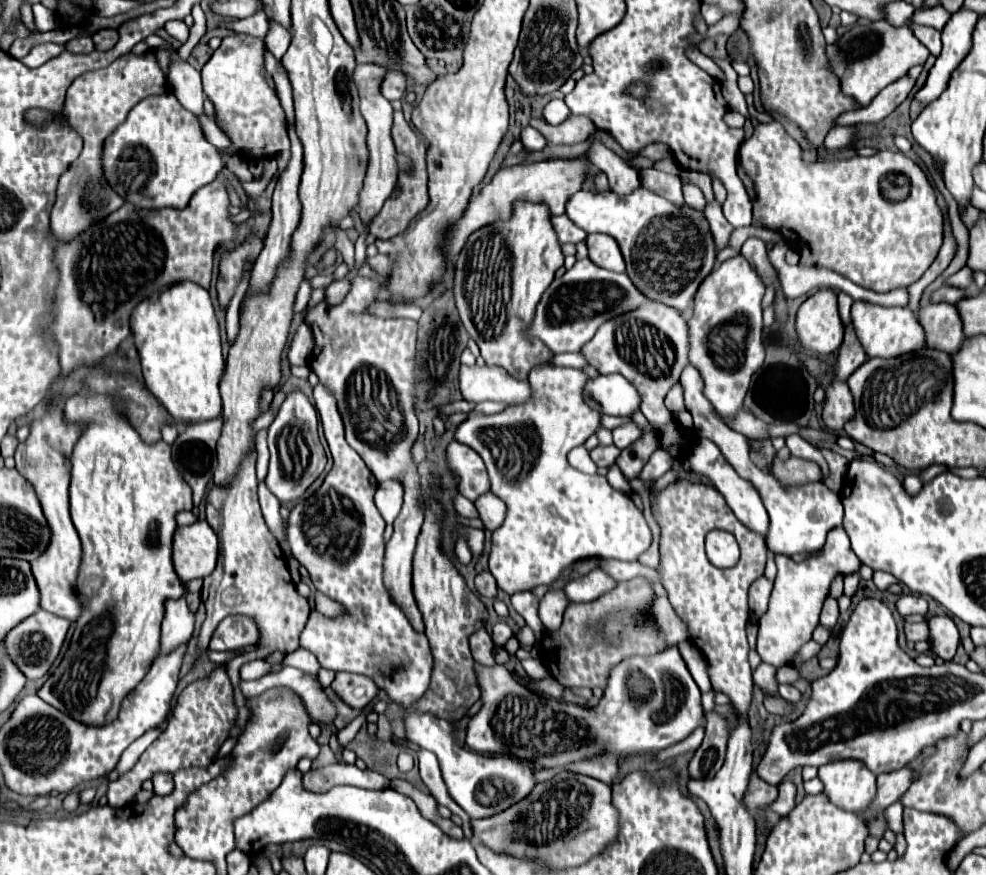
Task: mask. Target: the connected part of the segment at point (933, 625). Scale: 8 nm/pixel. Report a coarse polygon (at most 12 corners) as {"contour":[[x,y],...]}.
{"contour":[[948,615],[928,619],[930,651],[950,661],[960,633]]}

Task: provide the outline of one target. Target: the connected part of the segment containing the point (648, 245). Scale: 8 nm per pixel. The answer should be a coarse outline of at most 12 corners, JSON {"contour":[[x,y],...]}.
{"contour":[[642,187],[578,191],[640,293],[678,313],[716,261],[708,221]]}

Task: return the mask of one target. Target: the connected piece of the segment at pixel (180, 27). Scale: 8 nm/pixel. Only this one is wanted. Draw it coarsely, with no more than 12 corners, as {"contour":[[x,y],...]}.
{"contour":[[168,21],[168,35],[178,43],[186,43],[188,27],[184,21]]}

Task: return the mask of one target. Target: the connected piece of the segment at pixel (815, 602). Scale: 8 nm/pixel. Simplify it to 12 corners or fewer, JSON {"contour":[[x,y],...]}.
{"contour":[[844,527],[822,555],[774,555],[756,651],[782,667],[812,639],[834,577],[858,573]]}

